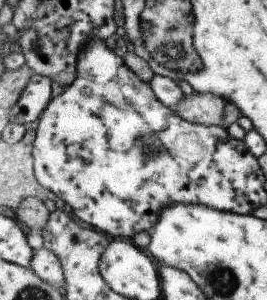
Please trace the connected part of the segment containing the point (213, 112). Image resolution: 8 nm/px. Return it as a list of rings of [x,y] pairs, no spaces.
[[[198,93],[187,96],[178,113],[193,124],[205,126],[224,124],[224,107],[228,102],[209,93]]]

